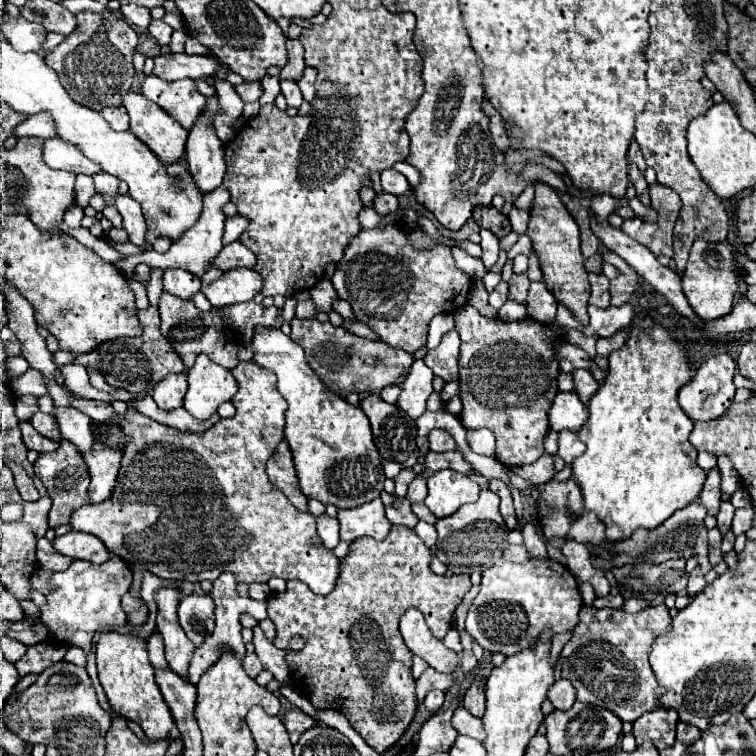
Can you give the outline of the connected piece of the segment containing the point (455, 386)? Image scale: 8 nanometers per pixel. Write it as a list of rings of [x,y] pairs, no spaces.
[[[452,380],[445,383],[441,391],[442,409],[446,411],[446,404],[455,394],[459,393],[459,383],[457,380]]]

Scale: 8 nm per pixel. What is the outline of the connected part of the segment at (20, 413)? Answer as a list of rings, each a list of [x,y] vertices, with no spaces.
[[[19,396],[15,400],[15,414],[21,422],[27,422],[37,412],[37,398],[35,396]]]

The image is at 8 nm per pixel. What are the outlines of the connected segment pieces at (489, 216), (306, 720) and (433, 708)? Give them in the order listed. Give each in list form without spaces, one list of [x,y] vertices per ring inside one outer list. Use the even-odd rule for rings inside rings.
[[[477,206],[477,208],[473,210],[473,220],[475,220],[481,228],[493,232],[493,234],[499,236],[499,238],[503,238],[503,236],[507,236],[507,234],[511,232],[511,224],[509,224],[507,216],[503,216],[503,214],[501,214],[499,210],[495,210],[493,206]]]
[[[289,710],[289,712],[283,714],[281,720],[283,720],[283,724],[285,724],[285,728],[287,728],[289,738],[291,738],[293,744],[299,740],[299,736],[301,736],[309,726],[315,724],[315,720],[313,720],[311,716],[307,716],[303,710]]]
[[[431,690],[425,696],[425,700],[423,700],[423,704],[425,704],[425,708],[427,708],[429,714],[439,712],[443,708],[443,702],[445,702],[445,692],[441,692],[441,690]]]

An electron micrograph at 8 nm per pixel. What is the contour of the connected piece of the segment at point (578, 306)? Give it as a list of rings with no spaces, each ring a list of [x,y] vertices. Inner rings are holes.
[[[543,182],[535,184],[535,202],[531,208],[531,220],[529,220],[527,234],[539,256],[543,280],[547,288],[551,290],[551,294],[561,306],[565,306],[583,326],[587,326],[589,324],[589,316],[587,316],[589,280],[587,280],[587,270],[583,266],[585,258],[579,250],[579,228],[573,216],[563,206],[557,192]]]

